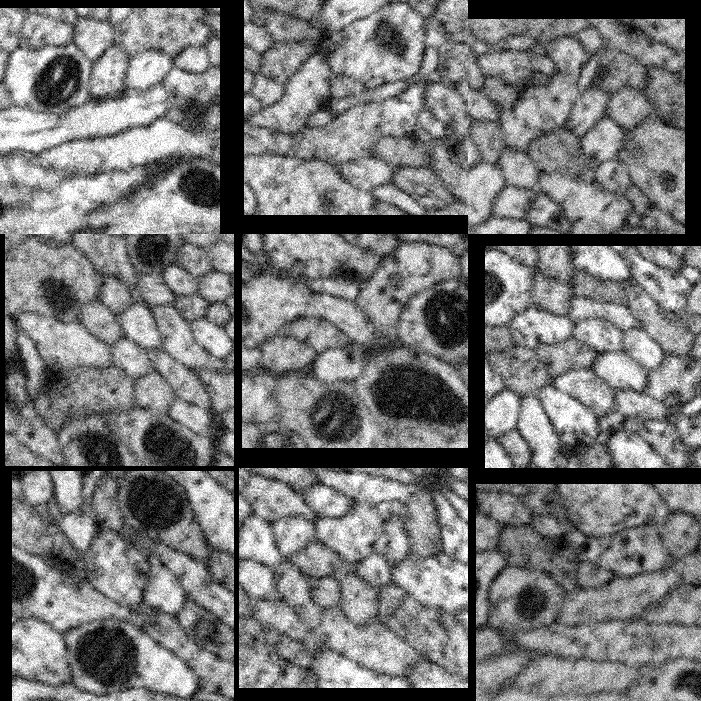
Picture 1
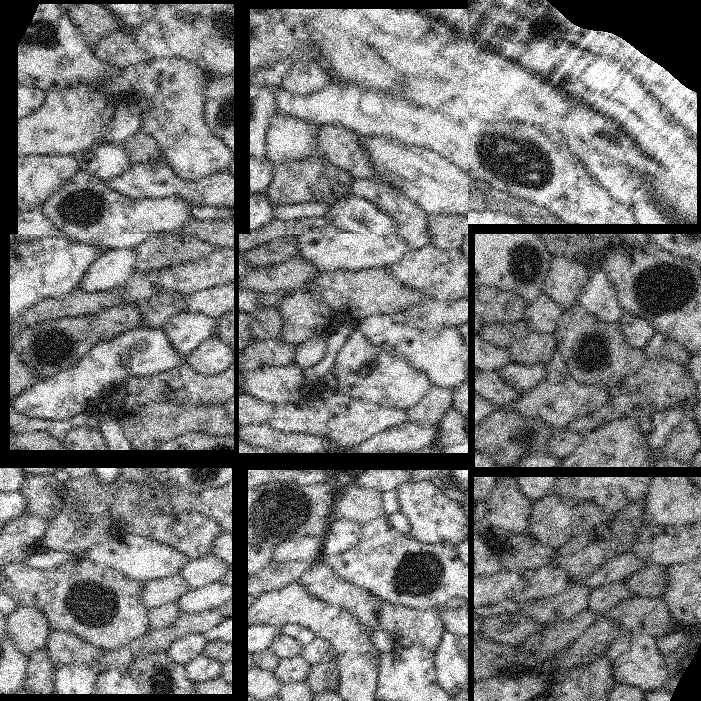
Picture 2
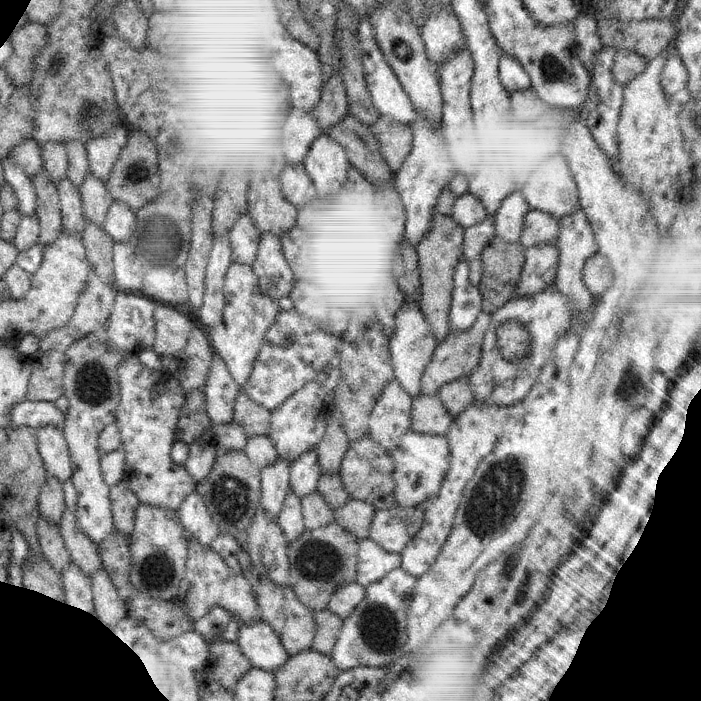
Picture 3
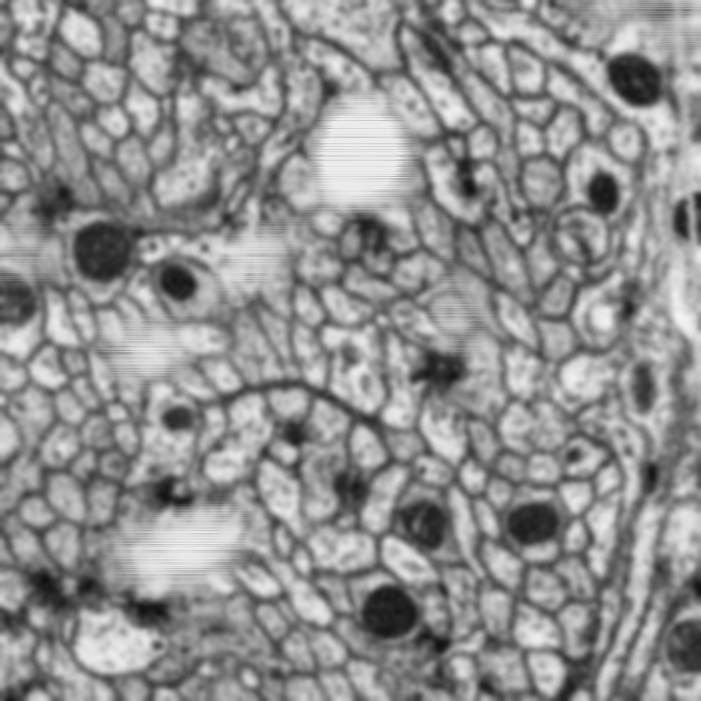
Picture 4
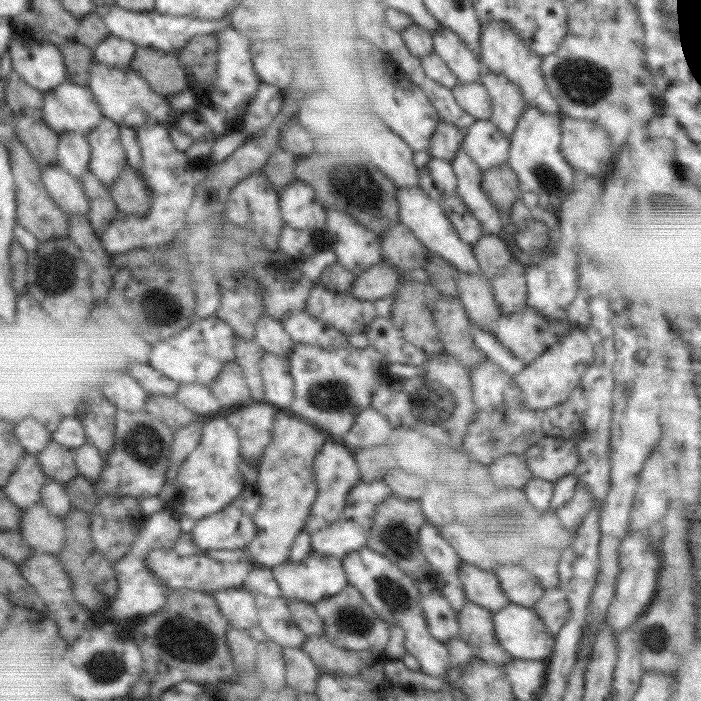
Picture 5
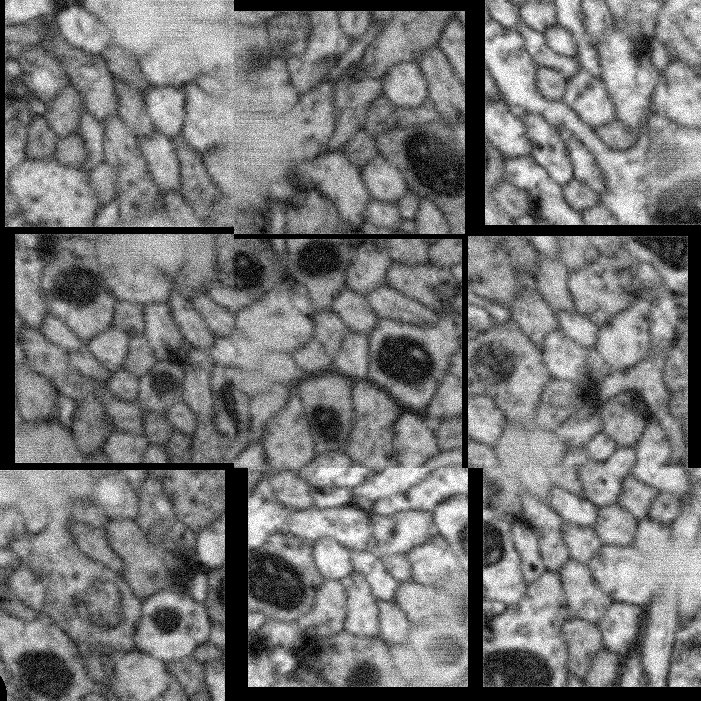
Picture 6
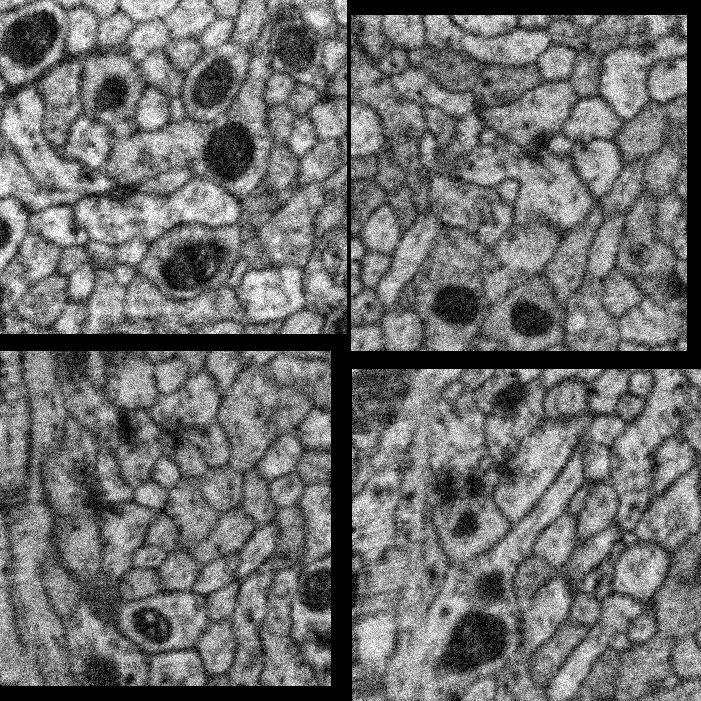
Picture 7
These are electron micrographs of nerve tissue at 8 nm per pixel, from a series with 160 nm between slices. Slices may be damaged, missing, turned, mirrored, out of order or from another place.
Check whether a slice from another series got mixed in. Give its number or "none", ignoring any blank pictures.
none

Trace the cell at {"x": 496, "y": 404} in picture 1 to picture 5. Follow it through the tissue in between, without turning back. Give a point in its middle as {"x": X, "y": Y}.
{"x": 166, "y": 34}

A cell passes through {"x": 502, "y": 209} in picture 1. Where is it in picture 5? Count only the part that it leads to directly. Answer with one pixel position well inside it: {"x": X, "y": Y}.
{"x": 443, "y": 559}

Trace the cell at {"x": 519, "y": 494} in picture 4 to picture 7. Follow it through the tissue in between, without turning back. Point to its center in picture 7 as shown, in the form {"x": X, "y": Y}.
{"x": 196, "y": 518}

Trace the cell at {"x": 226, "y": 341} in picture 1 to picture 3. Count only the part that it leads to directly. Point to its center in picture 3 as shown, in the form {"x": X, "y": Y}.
{"x": 21, "y": 183}

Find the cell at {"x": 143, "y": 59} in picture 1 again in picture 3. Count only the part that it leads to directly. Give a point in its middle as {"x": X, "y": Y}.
{"x": 374, "y": 563}

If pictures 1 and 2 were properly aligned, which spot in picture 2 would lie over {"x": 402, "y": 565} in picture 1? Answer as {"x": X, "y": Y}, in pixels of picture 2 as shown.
{"x": 315, "y": 377}

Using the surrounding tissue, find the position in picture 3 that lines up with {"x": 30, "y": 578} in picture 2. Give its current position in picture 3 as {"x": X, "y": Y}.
{"x": 84, "y": 7}

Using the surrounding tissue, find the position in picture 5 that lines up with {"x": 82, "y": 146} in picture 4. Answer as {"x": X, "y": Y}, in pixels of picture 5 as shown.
{"x": 33, "y": 166}

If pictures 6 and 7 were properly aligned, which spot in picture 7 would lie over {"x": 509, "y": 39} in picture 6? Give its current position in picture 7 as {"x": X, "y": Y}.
{"x": 641, "y": 460}

